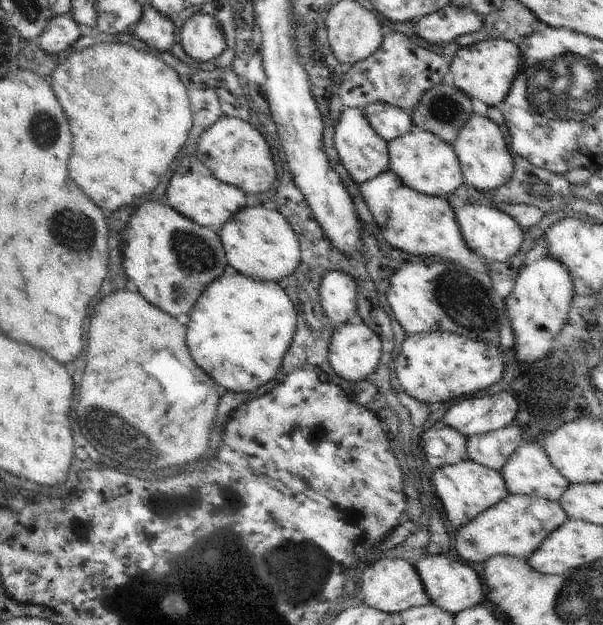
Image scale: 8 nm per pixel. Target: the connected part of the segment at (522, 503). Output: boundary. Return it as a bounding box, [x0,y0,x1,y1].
[454,493,569,564]

